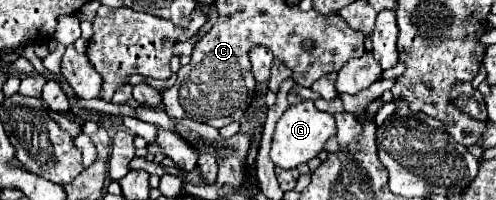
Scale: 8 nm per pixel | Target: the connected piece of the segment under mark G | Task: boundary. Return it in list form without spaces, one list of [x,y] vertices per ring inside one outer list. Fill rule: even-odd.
[[[303,100],[295,106],[289,106],[275,126],[275,134],[271,142],[271,160],[275,166],[281,168],[297,168],[301,162],[309,162],[311,158],[315,158],[323,150],[323,144],[335,132],[337,132],[335,118],[327,112],[317,110],[311,100]]]

